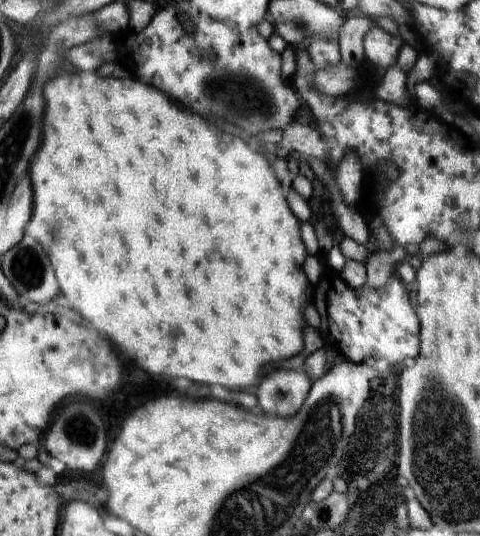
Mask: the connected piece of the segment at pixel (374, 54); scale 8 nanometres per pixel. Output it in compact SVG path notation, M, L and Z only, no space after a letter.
M373 29L365 37L365 57L375 63L375 65L395 65L397 63L397 53L401 47L401 39L381 31Z

